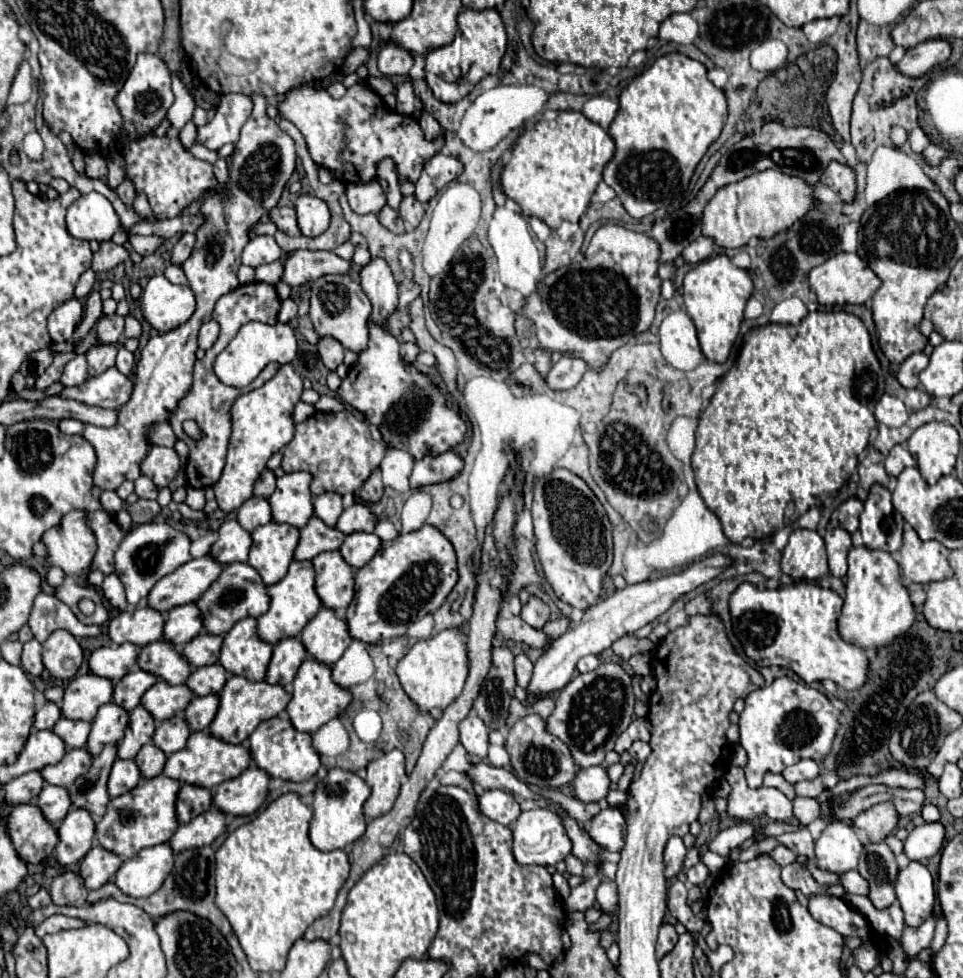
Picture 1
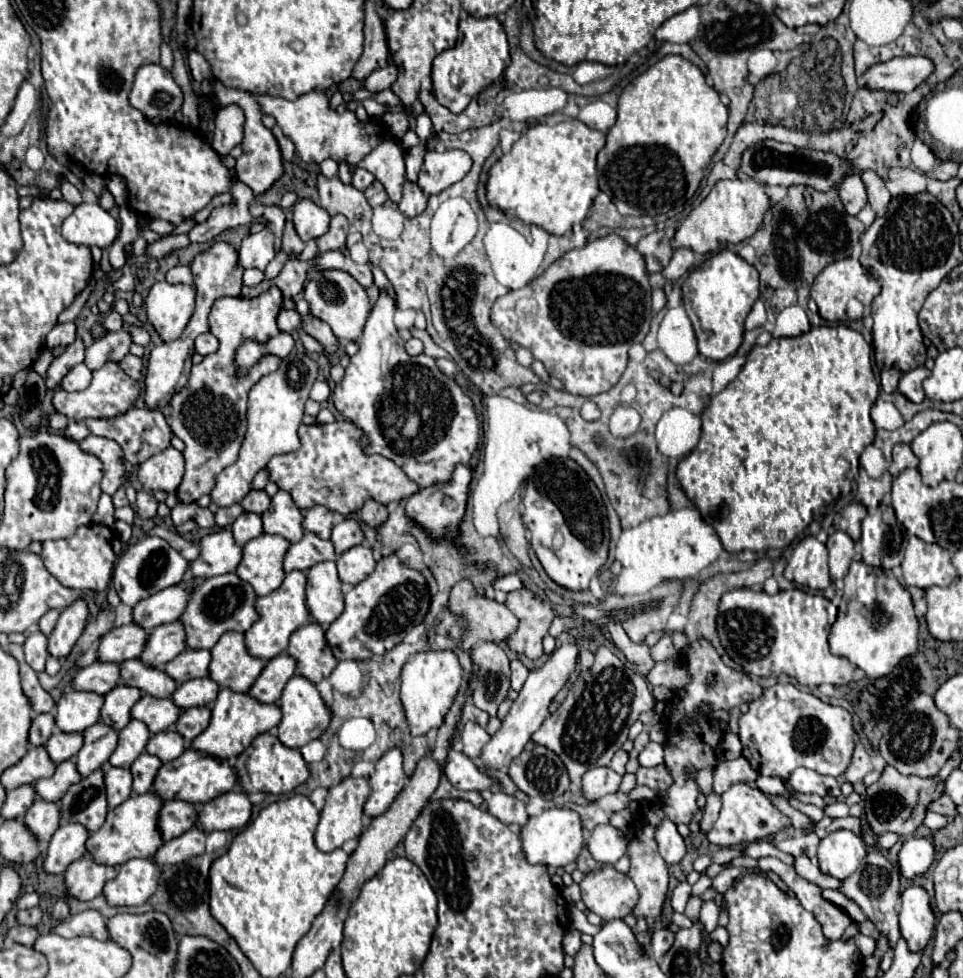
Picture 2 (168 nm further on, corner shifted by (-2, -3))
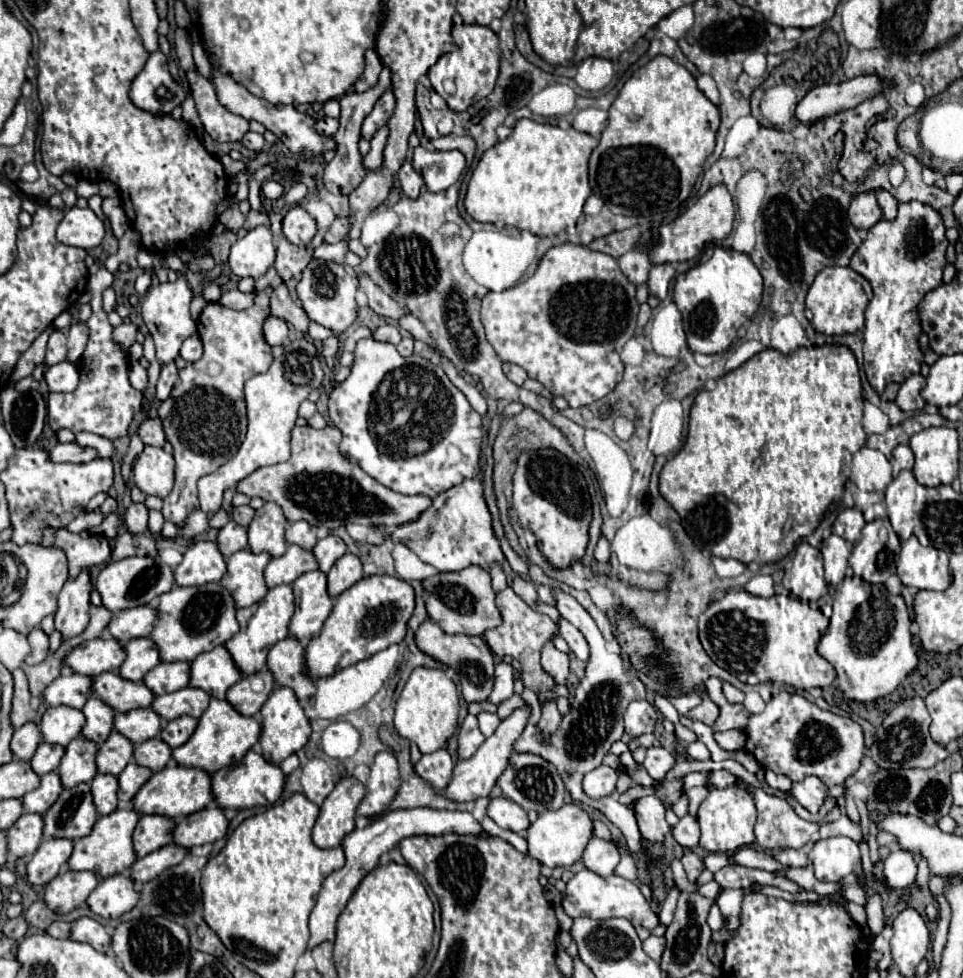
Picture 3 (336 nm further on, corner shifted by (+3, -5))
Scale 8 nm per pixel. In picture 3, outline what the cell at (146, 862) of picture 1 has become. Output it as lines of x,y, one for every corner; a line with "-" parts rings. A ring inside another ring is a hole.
123,873
101,879
97,889
89,895
89,909
103,919
117,919
123,913
131,911
141,899
141,893
135,889
135,881

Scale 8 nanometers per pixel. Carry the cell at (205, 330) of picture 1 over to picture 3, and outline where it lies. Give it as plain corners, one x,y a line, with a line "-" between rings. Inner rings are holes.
191,335
183,341
183,347
181,347
181,353
179,353
187,363
193,363
197,359
201,359
203,355
203,343
199,339
199,335

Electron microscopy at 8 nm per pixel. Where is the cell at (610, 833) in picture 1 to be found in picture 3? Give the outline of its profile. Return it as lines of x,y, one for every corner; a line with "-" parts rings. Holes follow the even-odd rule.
593,837
583,853
583,863
587,869
599,873
599,875
611,875
619,863
619,851
611,841

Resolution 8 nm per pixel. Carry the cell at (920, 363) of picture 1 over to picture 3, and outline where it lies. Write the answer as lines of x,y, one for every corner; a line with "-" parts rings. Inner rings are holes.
911,375
909,379
905,379
901,383
901,389
897,393
895,403
903,411
921,411
925,407
925,401
921,397
923,385
925,385
925,377
923,375

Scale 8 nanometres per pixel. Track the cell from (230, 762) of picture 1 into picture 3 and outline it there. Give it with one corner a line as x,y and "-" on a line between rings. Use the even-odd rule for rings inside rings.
171,761
165,769
151,775
151,779
139,789
139,793
133,799
135,811
141,815
155,813
165,817
179,817
179,815
191,815
195,811
205,809
211,803
211,775
197,767
185,767
175,761

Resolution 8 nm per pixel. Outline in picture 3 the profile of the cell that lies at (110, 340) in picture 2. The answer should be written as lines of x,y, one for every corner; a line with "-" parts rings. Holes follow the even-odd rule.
123,323
113,329
113,341
121,347
121,351
127,351
135,341
135,333
137,333
137,327
133,323
129,323
129,325

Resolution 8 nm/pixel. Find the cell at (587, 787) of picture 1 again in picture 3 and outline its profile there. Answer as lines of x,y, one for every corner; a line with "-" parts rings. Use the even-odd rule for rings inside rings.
599,765
597,769
589,771
583,777
583,791
591,799
601,799
615,793
615,783
617,783
617,773
607,765

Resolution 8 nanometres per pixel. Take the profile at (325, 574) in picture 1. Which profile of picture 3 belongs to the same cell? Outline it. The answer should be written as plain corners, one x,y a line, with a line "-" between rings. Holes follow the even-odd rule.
319,569
301,575
293,583
295,615
291,619
291,635
299,641
321,633
323,623
333,611
333,597
327,593
327,575

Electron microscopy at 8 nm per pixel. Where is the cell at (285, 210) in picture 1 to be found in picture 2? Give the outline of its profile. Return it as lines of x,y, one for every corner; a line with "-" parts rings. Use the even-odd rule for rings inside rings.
286,223
284,237
282,237
282,251
286,255
300,255
302,249
304,249
304,241
298,237
294,225
292,223

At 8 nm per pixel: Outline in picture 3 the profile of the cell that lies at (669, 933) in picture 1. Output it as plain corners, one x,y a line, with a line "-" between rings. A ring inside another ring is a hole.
655,935
647,937
647,939
643,941
643,949
645,949
645,953
647,953
653,961
659,961
659,959
661,959
661,953
663,953
663,949
665,949
665,937
655,937

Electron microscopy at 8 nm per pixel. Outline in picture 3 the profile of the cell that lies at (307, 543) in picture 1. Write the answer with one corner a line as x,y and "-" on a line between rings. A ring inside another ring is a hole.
289,545
287,553
279,559
271,559
265,567
265,581
269,587
281,585
281,583
293,583
299,575
317,569
319,563
313,555
313,551
303,551
303,547

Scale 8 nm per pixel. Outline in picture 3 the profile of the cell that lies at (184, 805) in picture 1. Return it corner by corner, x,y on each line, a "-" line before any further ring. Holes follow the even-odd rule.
143,815
133,833
137,857
141,859
151,851
169,845
173,841
173,829
175,829
173,819
163,819
163,815

